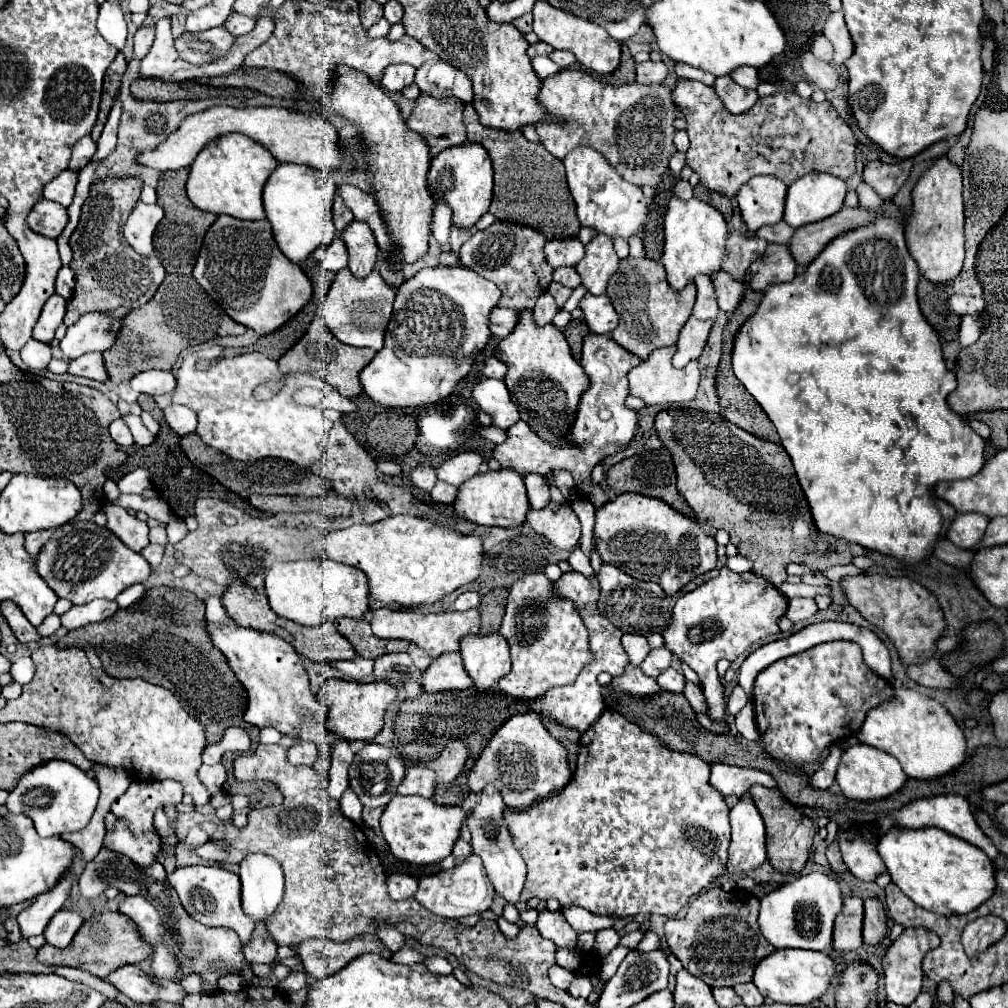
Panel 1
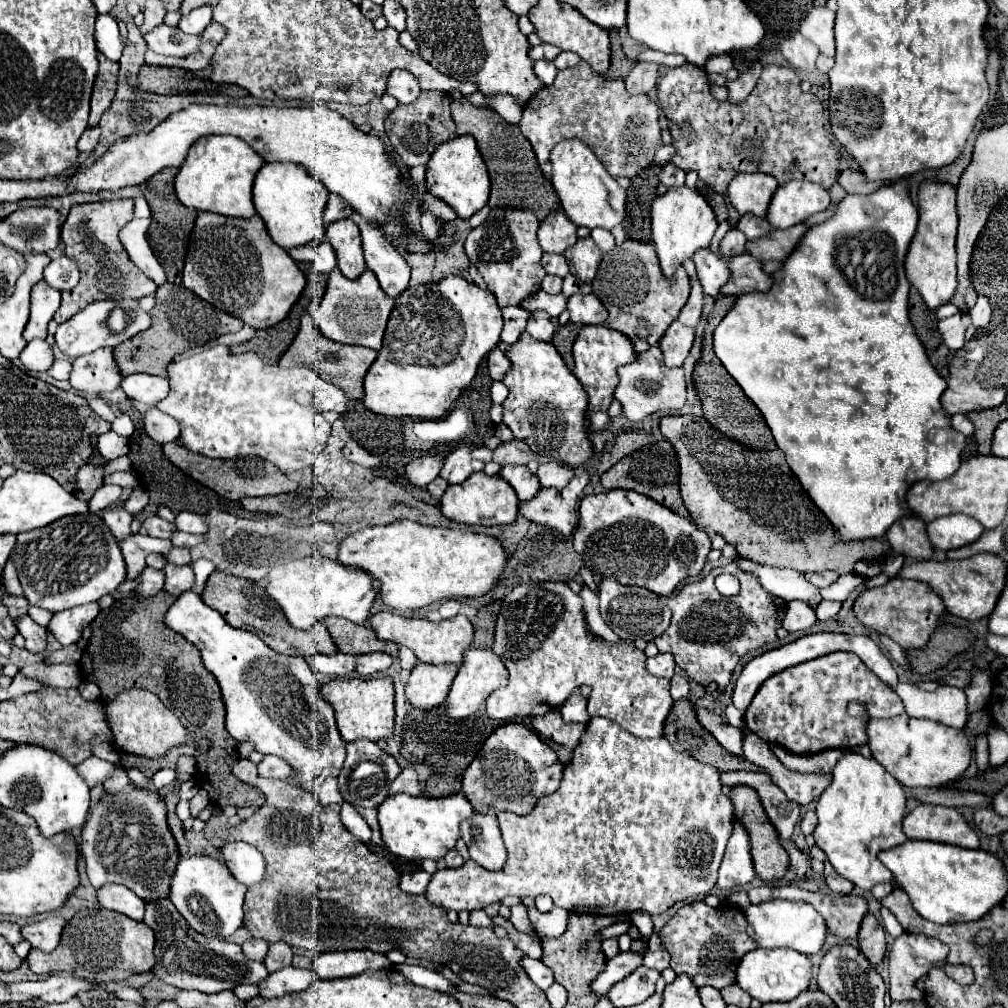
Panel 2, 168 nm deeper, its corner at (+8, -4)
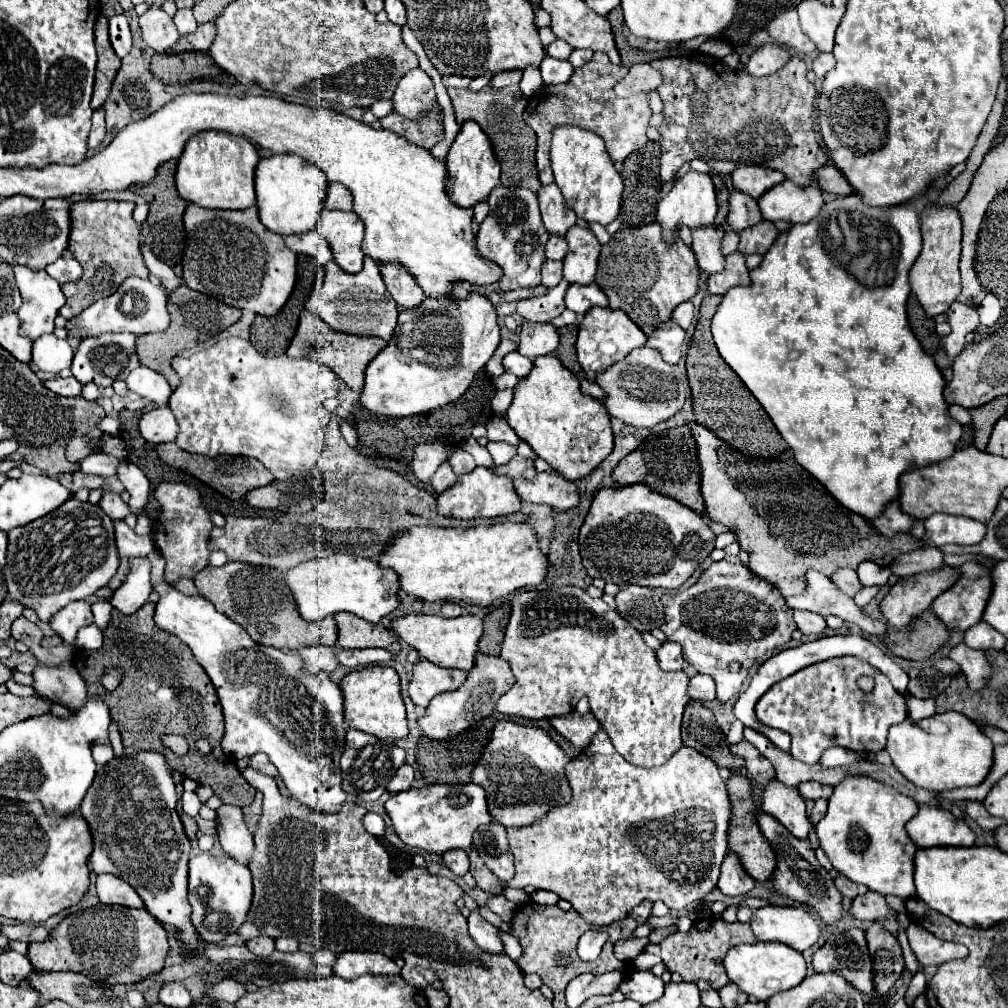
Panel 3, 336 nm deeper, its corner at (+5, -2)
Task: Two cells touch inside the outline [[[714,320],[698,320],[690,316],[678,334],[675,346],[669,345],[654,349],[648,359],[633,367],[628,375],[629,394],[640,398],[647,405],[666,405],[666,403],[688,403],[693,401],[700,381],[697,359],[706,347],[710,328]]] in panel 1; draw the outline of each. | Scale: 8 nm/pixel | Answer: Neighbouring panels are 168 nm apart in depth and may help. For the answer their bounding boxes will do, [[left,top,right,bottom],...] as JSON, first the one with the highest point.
[[672,316,714,368],[628,346,700,405]]

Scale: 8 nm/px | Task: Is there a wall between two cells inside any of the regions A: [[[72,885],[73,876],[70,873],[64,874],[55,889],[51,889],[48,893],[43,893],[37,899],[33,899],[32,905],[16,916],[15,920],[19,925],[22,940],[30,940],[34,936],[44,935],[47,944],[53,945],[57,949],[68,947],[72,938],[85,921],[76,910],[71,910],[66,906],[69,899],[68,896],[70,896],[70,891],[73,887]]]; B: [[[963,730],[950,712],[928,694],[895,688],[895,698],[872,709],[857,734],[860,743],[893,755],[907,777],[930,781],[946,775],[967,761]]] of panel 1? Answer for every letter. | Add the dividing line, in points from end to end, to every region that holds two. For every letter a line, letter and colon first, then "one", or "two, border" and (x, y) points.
A: two, border (66, 906), (60, 908), (48, 920), (41, 932), (42, 934)
B: one

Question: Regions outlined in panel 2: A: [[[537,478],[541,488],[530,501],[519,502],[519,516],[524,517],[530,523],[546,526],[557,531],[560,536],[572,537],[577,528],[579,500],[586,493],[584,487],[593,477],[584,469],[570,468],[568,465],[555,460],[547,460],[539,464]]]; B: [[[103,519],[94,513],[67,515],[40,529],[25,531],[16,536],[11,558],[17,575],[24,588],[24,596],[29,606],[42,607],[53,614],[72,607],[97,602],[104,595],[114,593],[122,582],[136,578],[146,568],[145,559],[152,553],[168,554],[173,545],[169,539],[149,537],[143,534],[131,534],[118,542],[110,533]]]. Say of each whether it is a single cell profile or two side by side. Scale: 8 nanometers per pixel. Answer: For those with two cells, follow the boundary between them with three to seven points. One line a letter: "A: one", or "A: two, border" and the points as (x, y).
A: two, border (577, 471), (559, 490), (552, 486), (541, 488)
B: two, border (119, 542), (119, 549), (126, 566), (127, 579)

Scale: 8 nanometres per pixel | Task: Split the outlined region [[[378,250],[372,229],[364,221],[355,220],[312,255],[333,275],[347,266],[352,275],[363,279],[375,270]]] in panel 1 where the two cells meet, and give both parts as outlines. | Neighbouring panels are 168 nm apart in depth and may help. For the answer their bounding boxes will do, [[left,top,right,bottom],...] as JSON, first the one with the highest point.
[[339,221,378,279],[312,236,349,274]]

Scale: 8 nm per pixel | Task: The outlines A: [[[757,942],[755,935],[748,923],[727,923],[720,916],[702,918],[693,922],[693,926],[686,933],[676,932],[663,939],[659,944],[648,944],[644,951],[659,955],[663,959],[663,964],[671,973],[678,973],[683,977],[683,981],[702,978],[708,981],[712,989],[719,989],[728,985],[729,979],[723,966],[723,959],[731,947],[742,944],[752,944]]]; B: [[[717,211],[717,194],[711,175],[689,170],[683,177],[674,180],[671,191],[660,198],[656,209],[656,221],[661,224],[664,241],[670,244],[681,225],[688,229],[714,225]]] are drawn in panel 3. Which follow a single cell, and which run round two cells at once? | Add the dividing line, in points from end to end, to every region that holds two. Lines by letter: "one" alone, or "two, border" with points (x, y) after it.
A: one
B: one

